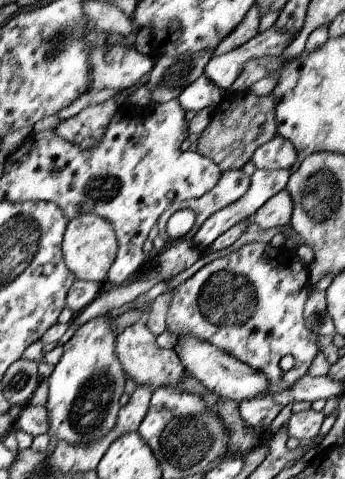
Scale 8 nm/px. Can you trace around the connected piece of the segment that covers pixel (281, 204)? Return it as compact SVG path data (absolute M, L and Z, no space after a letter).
M281 190L278 194L272 196L253 214L255 228L262 230L270 230L270 228L278 228L286 226L290 222L292 214L291 193L287 190Z

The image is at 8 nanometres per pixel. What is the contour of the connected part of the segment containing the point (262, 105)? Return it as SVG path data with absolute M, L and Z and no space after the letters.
M272 92L262 96L238 94L234 102L230 102L228 106L230 116L216 116L215 112L206 130L199 134L198 154L215 162L221 173L242 169L244 164L251 160L252 154L259 146L266 144L278 134L275 106Z

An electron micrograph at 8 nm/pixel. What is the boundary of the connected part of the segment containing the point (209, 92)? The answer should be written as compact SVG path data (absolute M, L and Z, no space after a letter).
M205 74L198 76L190 86L186 86L177 101L184 110L198 112L206 108L214 108L221 102L221 90Z

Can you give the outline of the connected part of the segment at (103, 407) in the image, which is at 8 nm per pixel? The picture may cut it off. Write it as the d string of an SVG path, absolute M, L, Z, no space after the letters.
M108 313L97 316L78 327L70 340L62 346L64 348L62 358L47 378L49 395L45 406L50 422L50 430L47 433L57 441L64 440L66 444L92 444L102 440L116 424L116 416L121 407L118 400L125 392L129 375L124 370L117 352L118 330L111 326L116 317Z

